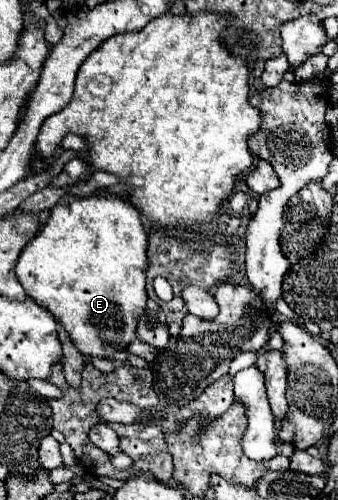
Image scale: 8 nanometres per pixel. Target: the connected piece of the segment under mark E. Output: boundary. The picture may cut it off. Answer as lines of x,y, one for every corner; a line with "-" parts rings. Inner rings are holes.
95,190
89,196
77,196
75,200
65,204
57,204
55,208
51,208
51,214
47,218
47,222
39,228
39,232
35,234
35,238
23,248
19,262
17,262
17,278
21,282
21,286
25,288
27,296
33,298
35,302
39,302
41,306
45,306
69,332
71,340
75,342
75,346
79,348
81,354
85,356
101,356
101,358
109,358
115,350
125,350
127,344
131,344
135,340
135,328
137,328
137,320
145,308
147,302
147,292
145,292
145,270
147,270
147,232
145,226
141,222
141,212
137,212
137,208
125,200
123,196
111,194
109,190

